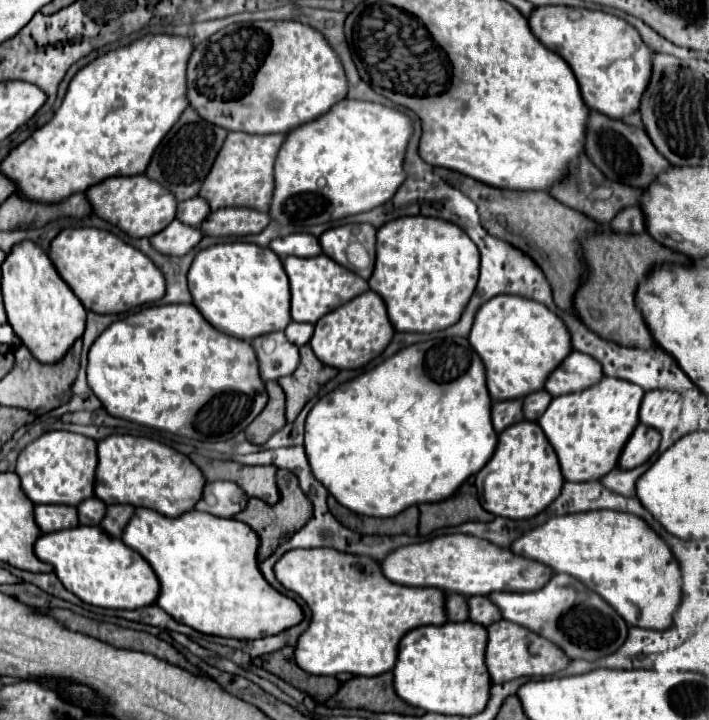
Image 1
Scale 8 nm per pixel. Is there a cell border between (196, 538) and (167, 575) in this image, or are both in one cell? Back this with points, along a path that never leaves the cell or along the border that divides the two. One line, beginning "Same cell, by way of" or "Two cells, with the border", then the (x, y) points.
Same cell, by way of (181, 553)

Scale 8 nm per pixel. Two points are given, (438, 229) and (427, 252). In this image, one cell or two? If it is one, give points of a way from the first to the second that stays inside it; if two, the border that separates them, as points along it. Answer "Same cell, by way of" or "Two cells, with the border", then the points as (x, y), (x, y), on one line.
Same cell, by way of (429, 230)

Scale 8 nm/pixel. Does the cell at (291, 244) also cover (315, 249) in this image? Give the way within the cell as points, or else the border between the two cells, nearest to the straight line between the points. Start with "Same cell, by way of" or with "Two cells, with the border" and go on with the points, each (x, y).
Same cell, by way of (291, 242)

